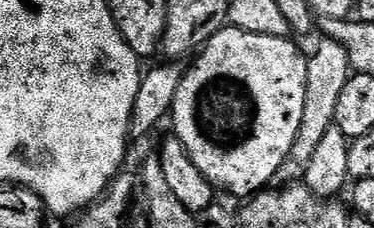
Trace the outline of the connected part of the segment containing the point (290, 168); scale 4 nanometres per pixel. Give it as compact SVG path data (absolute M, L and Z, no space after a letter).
M320 39L315 53L307 56L307 73L305 74L305 110L301 110L301 126L297 130L297 138L281 166L277 170L274 183L279 186L290 186L302 181L309 170L309 162L313 162L313 153L321 143L321 138L330 128L335 127L337 102L341 99L341 90L345 90L345 82L353 75L349 62L349 54L345 46L336 40Z

